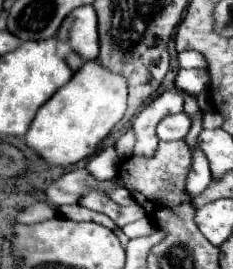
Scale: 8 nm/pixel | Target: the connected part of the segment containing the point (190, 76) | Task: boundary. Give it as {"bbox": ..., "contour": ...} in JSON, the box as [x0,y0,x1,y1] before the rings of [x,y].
{"bbox":[174,70,210,96],"contour":[[[180,70],[176,80],[174,80],[174,88],[188,94],[188,96],[198,96],[200,92],[204,92],[210,84],[210,74],[208,70]]]}

